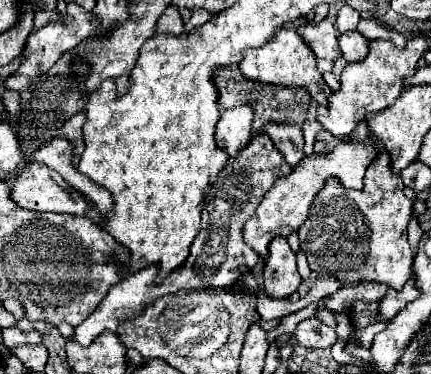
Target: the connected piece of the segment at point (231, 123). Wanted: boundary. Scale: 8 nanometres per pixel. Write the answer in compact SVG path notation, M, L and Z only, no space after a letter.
M232 107L226 109L216 125L216 143L226 149L230 157L236 157L236 153L250 141L252 137L252 107Z

